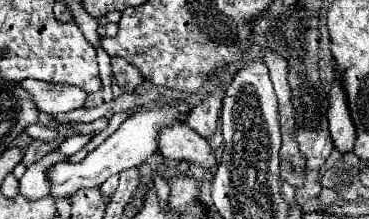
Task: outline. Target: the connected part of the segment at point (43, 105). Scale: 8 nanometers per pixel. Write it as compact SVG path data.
M24 79L20 83L20 89L24 89L32 97L32 101L36 101L36 107L40 111L50 115L68 113L84 107L86 103L86 93L70 85L52 85L46 81Z

